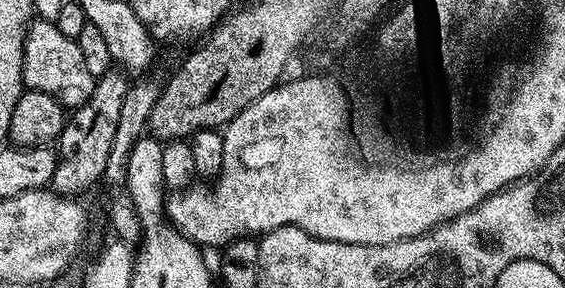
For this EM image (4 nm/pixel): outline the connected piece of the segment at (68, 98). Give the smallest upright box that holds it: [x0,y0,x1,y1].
[21,17,97,109]

